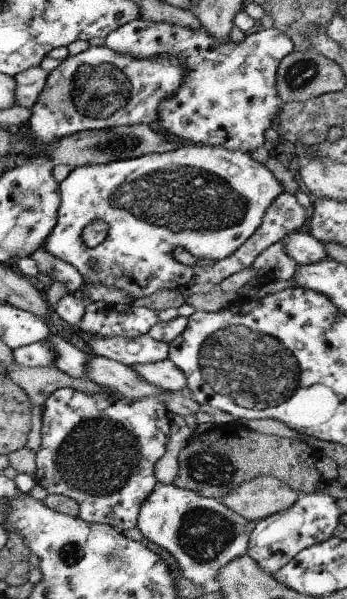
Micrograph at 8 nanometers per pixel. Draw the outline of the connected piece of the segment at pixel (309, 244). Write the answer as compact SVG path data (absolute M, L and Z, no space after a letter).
M306 227L286 235L281 242L285 253L299 266L319 263L328 258L324 244L315 241L307 233Z

